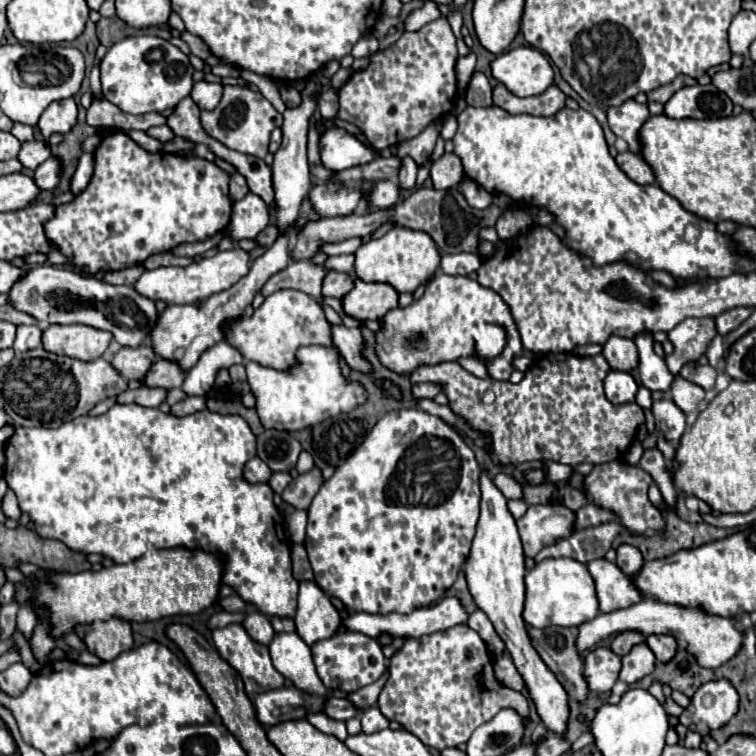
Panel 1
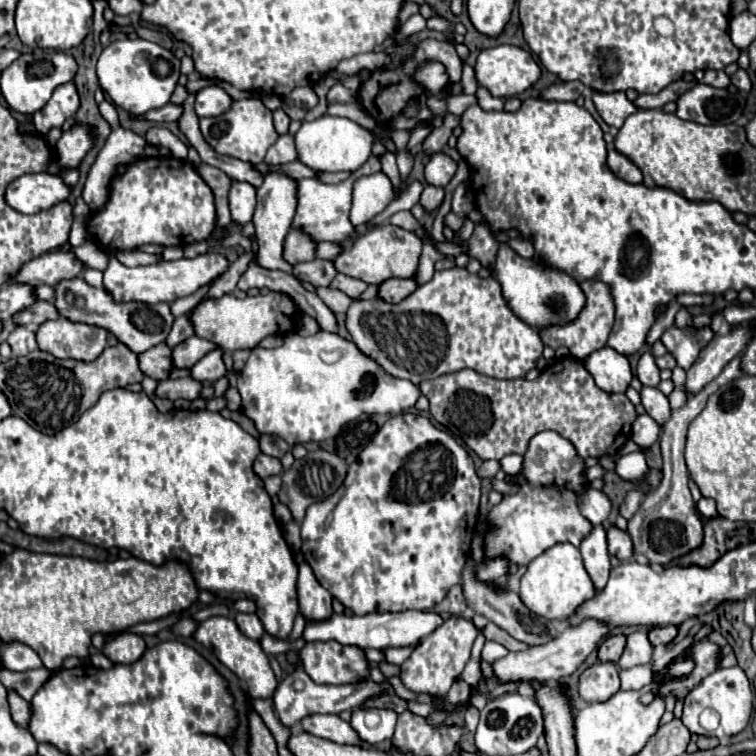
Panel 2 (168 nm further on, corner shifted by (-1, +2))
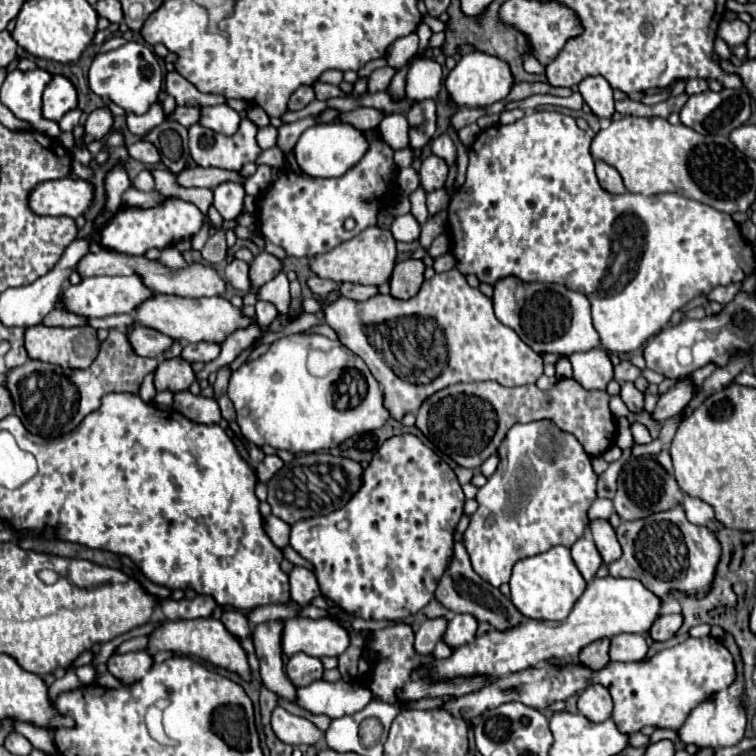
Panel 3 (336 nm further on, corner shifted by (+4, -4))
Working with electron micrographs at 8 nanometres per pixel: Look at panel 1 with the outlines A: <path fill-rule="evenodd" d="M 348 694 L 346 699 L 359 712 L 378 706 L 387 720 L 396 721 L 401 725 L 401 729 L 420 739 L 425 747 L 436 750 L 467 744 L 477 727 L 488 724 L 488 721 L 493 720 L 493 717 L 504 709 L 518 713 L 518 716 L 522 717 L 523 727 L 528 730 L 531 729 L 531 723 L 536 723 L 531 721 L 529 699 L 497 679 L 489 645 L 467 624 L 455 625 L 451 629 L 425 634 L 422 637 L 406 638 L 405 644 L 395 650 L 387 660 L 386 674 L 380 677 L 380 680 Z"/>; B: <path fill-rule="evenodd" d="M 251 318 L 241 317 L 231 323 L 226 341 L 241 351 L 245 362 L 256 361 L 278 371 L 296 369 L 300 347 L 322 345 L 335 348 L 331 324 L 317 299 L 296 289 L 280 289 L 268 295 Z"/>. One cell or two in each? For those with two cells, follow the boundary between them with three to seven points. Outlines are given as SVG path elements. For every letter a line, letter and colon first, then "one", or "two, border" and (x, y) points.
A: two, border (386, 674), (384, 684), (376, 700), (377, 705)
B: one

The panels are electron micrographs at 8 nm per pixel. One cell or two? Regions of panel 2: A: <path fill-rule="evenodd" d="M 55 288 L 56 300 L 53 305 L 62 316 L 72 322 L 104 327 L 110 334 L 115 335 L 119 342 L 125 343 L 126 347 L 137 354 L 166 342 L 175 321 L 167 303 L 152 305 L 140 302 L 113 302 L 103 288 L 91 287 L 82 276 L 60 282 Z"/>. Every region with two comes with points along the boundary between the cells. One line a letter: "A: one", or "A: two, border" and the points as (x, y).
A: one

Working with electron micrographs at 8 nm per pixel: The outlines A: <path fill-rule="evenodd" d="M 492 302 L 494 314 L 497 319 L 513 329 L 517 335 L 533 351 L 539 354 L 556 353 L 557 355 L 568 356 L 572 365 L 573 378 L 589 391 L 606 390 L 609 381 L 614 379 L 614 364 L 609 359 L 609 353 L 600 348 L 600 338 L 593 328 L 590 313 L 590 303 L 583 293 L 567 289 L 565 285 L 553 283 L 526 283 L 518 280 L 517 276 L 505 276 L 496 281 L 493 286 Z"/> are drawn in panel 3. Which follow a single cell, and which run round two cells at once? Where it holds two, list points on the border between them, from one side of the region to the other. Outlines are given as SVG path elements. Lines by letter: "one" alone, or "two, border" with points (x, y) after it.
A: two, border (599, 348), (593, 347), (589, 350), (572, 352), (568, 356)

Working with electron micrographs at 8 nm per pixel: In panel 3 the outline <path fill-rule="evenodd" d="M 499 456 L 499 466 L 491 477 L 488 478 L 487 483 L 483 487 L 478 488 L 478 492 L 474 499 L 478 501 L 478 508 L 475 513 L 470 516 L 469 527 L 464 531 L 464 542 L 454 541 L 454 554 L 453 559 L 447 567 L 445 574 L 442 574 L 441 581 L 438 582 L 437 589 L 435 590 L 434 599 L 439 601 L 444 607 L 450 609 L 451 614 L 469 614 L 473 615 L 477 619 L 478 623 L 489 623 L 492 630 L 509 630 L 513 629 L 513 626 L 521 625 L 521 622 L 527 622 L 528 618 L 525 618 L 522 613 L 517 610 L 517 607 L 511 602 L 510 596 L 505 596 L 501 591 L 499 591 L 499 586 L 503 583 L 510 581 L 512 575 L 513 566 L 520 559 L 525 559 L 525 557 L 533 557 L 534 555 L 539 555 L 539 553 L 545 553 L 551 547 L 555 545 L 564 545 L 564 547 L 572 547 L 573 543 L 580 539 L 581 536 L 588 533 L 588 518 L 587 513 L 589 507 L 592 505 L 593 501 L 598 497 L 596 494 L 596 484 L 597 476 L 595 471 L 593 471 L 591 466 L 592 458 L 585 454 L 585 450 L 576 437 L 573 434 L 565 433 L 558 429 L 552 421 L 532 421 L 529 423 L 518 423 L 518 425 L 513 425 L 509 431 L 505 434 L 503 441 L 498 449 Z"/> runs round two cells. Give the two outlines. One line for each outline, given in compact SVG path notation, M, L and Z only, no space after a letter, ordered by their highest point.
M532 421L529 423L518 423L518 425L513 425L513 427L507 431L499 446L498 456L500 461L495 473L488 478L487 483L485 483L483 487L478 488L478 492L476 496L474 496L474 499L478 501L478 508L475 513L470 515L471 520L469 527L464 531L463 542L474 571L478 573L478 576L482 577L483 580L487 581L487 583L490 583L495 588L499 588L503 583L510 581L513 566L515 566L515 563L520 561L520 559L533 557L534 555L539 555L539 553L545 553L545 551L551 549L551 547L555 547L555 545L564 545L564 547L570 548L577 539L580 539L581 536L588 533L588 509L598 497L596 494L598 475L596 475L595 471L592 469L592 458L585 454L585 450L583 450L581 443L577 441L576 437L573 437L573 434L561 431L561 429L558 429L552 421Z
M454 541L453 559L447 567L445 574L442 574L441 581L438 582L435 590L434 599L439 601L444 607L450 609L451 614L469 614L477 619L478 623L489 623L492 630L509 630L513 626L527 622L522 613L511 602L510 596L505 596L499 588L493 587L490 583L483 580L474 571L469 555L459 541Z

